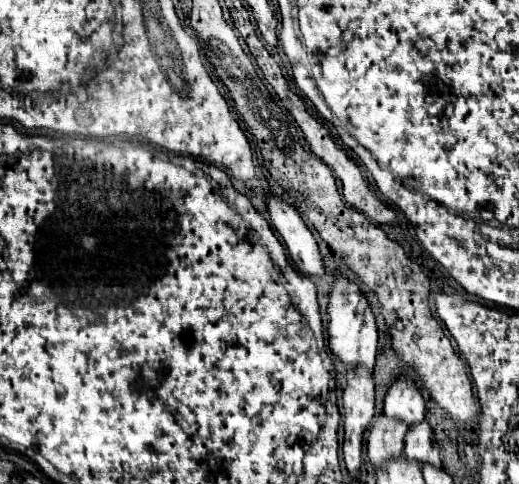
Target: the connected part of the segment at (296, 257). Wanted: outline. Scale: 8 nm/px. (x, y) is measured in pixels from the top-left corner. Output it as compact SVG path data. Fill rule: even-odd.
M266 199L266 209L272 225L282 235L296 269L308 277L324 275L324 263L318 253L318 245L306 223L302 221L298 209L284 199Z

